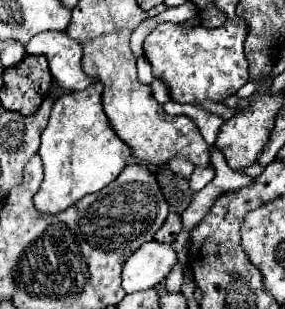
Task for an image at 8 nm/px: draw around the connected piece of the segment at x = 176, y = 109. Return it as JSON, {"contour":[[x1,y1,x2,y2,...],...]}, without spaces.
{"contour":[[175,101,165,103,163,109,165,109,167,115,187,115,187,117,191,117,197,123,197,127,201,129,207,145,215,143,217,133,219,133,221,125,223,125,223,117,219,117,215,113,209,113,201,105,181,105,181,103,175,103]]}

